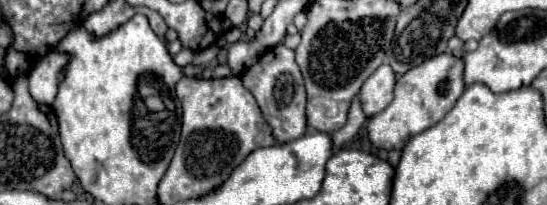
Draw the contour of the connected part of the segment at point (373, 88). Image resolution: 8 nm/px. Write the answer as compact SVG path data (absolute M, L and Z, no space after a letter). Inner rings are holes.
M383 63L361 87L359 99L363 103L363 109L367 113L367 117L383 111L393 97L393 89L395 89L395 73L393 69Z

